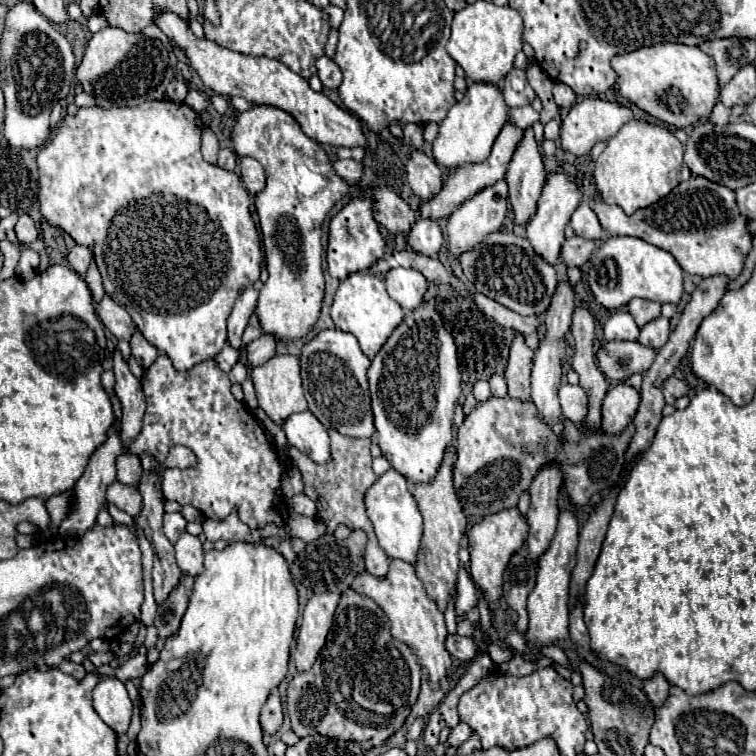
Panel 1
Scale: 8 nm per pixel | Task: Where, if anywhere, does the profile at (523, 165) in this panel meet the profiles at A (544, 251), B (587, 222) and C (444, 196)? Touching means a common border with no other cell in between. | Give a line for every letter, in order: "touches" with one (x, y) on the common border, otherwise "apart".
A: touches (538, 198)
B: apart
C: touches (512, 154)

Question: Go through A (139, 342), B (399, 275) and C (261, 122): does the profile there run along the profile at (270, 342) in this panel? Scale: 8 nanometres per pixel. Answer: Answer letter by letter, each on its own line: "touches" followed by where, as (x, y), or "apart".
A: apart
B: apart
C: touches (272, 334)

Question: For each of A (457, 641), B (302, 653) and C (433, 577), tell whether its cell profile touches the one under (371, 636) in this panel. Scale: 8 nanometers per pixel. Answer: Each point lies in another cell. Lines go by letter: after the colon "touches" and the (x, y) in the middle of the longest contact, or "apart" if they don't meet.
A: apart
B: touches (327, 634)
C: apart

